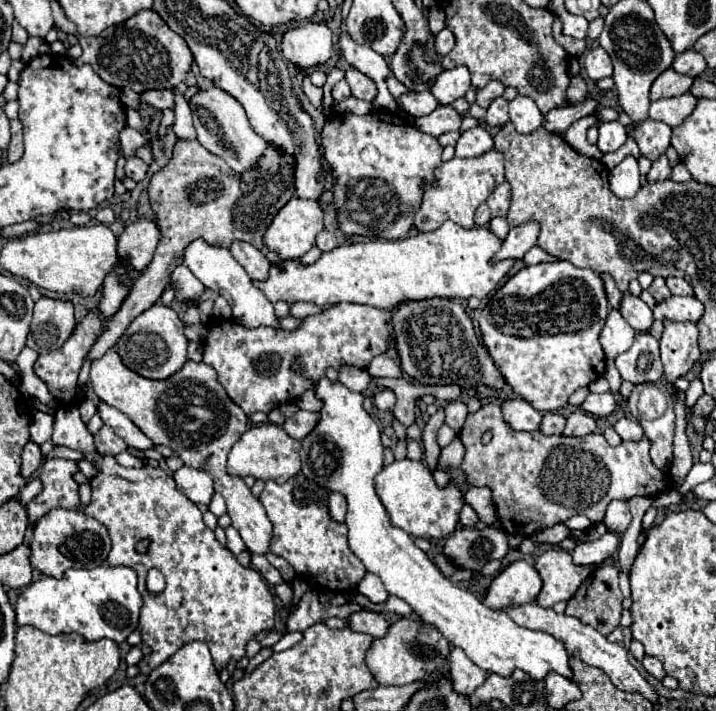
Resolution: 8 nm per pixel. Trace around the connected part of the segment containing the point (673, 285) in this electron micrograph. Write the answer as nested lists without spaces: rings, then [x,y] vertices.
[[[667,277],[667,287],[673,295],[693,295],[691,285],[683,277]]]

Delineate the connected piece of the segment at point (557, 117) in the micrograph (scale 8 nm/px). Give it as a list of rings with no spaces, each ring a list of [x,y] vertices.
[[[585,99],[583,103],[579,103],[575,107],[551,109],[549,113],[543,115],[543,127],[551,133],[563,135],[567,131],[567,127],[573,123],[573,119],[581,119],[585,115],[591,115],[593,107],[597,107],[597,101],[595,99]]]

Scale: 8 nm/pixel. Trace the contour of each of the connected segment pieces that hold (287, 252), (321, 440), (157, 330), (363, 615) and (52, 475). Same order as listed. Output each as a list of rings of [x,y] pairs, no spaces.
[[[293,197],[271,221],[263,235],[263,243],[269,247],[269,251],[275,251],[281,259],[299,259],[303,257],[313,245],[317,233],[323,229],[323,211],[317,201],[311,199],[299,199]]]
[[[321,379],[317,383],[317,387],[315,387],[315,393],[323,399],[323,409],[321,409],[321,419],[319,419],[315,431],[311,431],[311,435],[307,435],[301,441],[303,475],[309,481],[313,481],[315,485],[319,485],[319,487],[323,487],[327,491],[337,491],[347,499],[349,547],[363,561],[365,569],[369,573],[379,575],[385,589],[387,589],[387,593],[407,601],[413,607],[413,611],[425,623],[435,625],[451,645],[461,647],[465,651],[465,655],[475,665],[479,665],[481,669],[485,669],[489,673],[503,675],[503,677],[511,675],[515,669],[523,669],[533,679],[545,679],[547,673],[555,671],[555,673],[571,679],[573,671],[569,667],[569,653],[567,653],[563,641],[559,641],[553,635],[543,633],[543,631],[531,631],[531,629],[519,627],[505,611],[495,611],[495,609],[485,607],[469,589],[459,587],[459,585],[451,583],[447,577],[443,577],[443,573],[435,567],[435,563],[413,543],[411,535],[391,523],[389,513],[383,507],[381,499],[377,497],[375,485],[373,485],[375,475],[383,469],[383,445],[381,445],[381,439],[379,439],[377,423],[363,409],[363,395],[355,393],[355,391],[349,391],[339,381],[331,383],[329,379]]]
[[[155,303],[147,311],[143,311],[139,317],[131,321],[131,325],[125,329],[121,339],[117,341],[117,351],[123,359],[123,363],[147,377],[147,379],[167,379],[173,373],[177,373],[183,363],[187,361],[187,337],[183,333],[185,323],[179,319],[179,315],[161,303]]]
[[[361,609],[361,613],[351,613],[347,617],[347,625],[351,631],[367,633],[371,637],[383,637],[389,627],[389,623],[383,619],[381,613],[367,611],[367,609]]]
[[[47,459],[41,465],[41,481],[43,491],[27,505],[29,521],[39,521],[47,511],[55,507],[67,507],[67,509],[79,509],[79,493],[77,483],[73,481],[73,473],[79,471],[75,461],[67,459]]]

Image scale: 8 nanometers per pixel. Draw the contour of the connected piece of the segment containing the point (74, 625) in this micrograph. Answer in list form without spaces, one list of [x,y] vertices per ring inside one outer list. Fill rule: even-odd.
[[[99,565],[95,569],[67,569],[61,579],[43,577],[25,587],[15,603],[15,621],[19,627],[31,625],[49,635],[79,633],[85,641],[107,637],[123,643],[137,629],[141,605],[137,573],[131,567]]]

